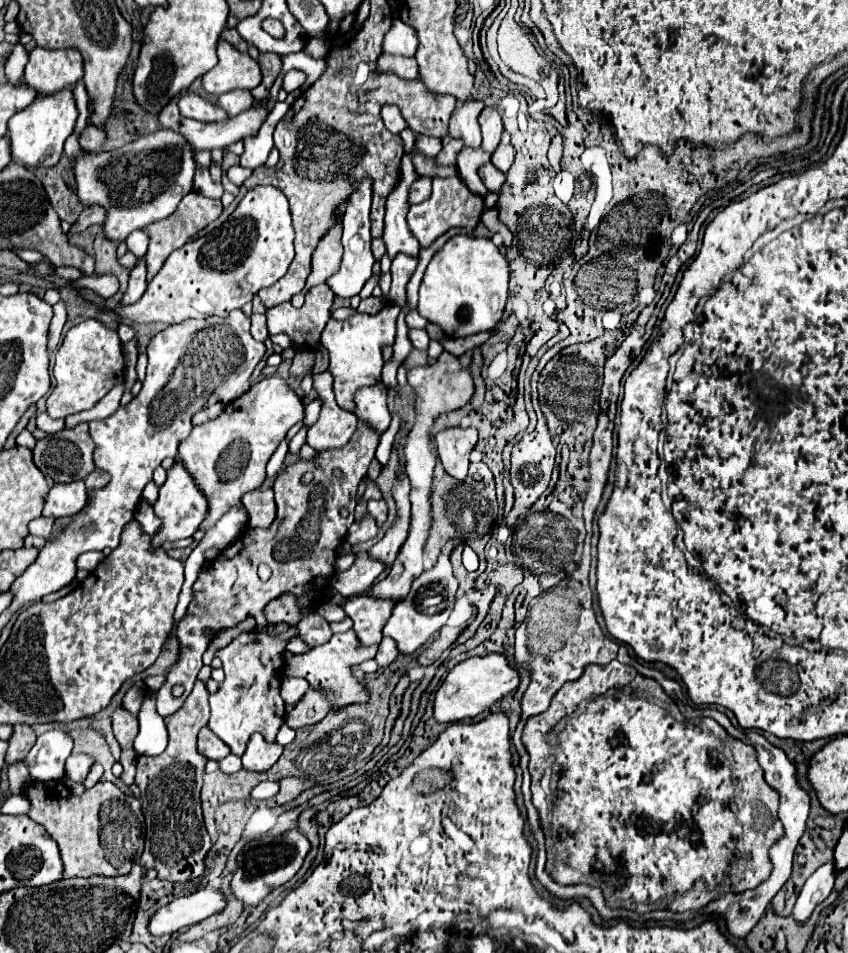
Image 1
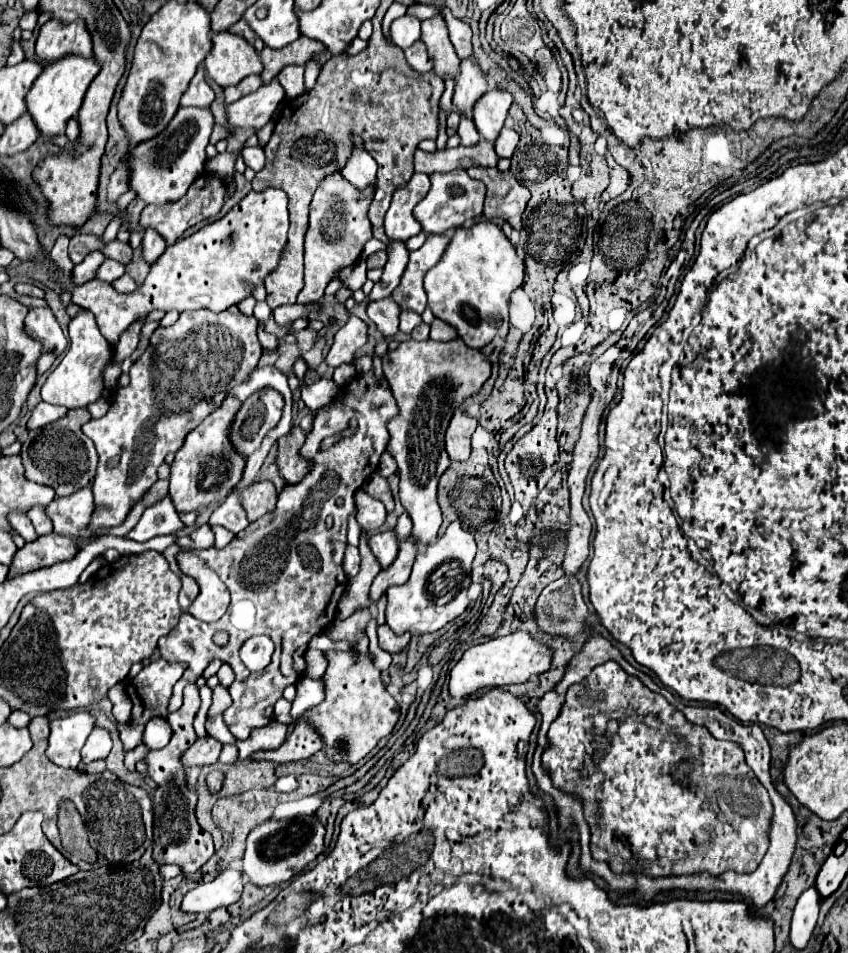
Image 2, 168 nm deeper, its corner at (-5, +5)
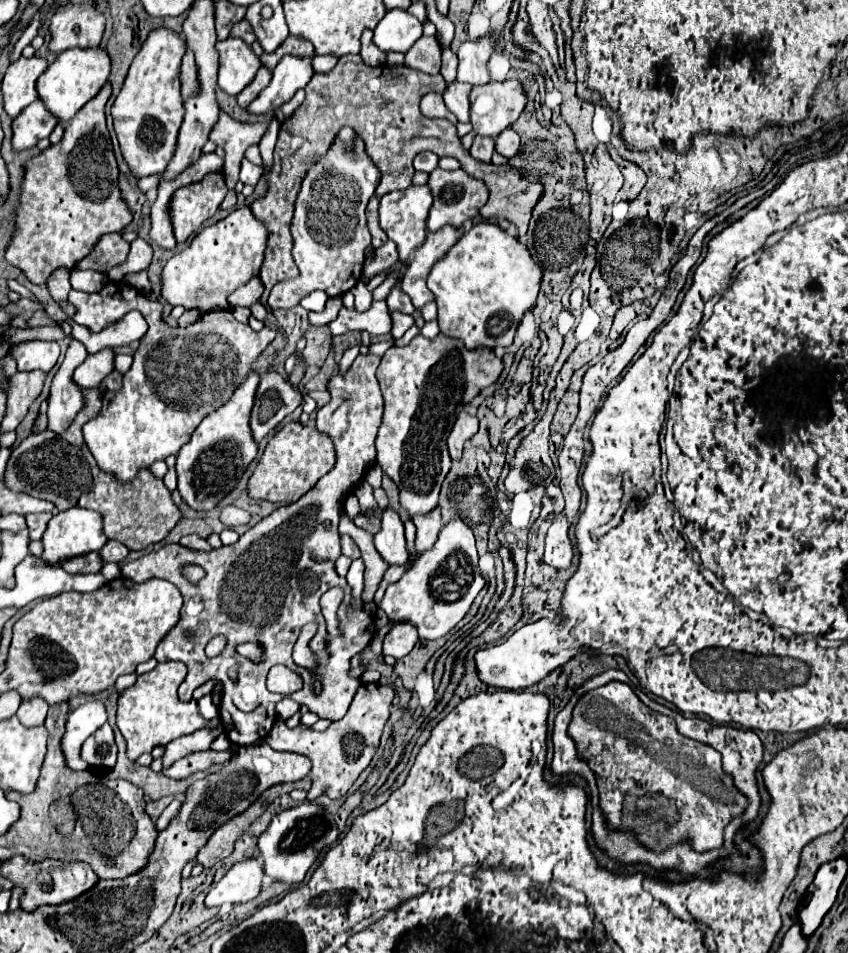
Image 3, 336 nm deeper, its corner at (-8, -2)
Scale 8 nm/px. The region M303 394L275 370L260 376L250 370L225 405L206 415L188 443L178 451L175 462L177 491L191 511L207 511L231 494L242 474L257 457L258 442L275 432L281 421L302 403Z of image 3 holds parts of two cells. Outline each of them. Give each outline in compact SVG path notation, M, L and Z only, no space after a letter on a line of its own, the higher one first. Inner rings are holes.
M275 370L261 376L249 421L252 436L259 442L275 432L281 421L302 403L303 394Z
M250 370L246 380L236 388L227 403L206 415L192 433L188 443L178 451L175 462L177 491L192 512L217 507L222 498L231 494L244 471L257 457L259 443L252 436L249 421L260 381L260 374Z

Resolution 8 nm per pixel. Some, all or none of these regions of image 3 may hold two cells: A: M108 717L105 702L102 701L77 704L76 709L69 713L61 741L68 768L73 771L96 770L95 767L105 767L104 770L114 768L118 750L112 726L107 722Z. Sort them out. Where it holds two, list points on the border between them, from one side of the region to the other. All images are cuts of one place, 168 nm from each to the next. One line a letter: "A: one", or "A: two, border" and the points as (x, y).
A: two, border (106, 722), (91, 734), (80, 747), (80, 756), (91, 768)

